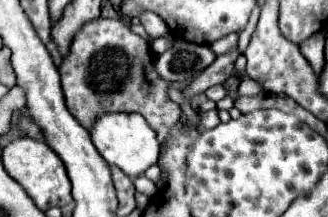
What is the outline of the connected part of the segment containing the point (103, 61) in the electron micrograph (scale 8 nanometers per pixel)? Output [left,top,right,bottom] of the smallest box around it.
[60,18,182,142]

